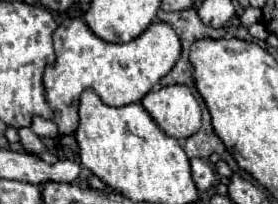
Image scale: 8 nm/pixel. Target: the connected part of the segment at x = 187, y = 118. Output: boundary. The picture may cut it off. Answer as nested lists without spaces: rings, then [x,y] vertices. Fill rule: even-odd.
[[[169,85],[149,91],[141,105],[157,125],[175,139],[187,139],[201,127],[201,105],[187,85]]]

